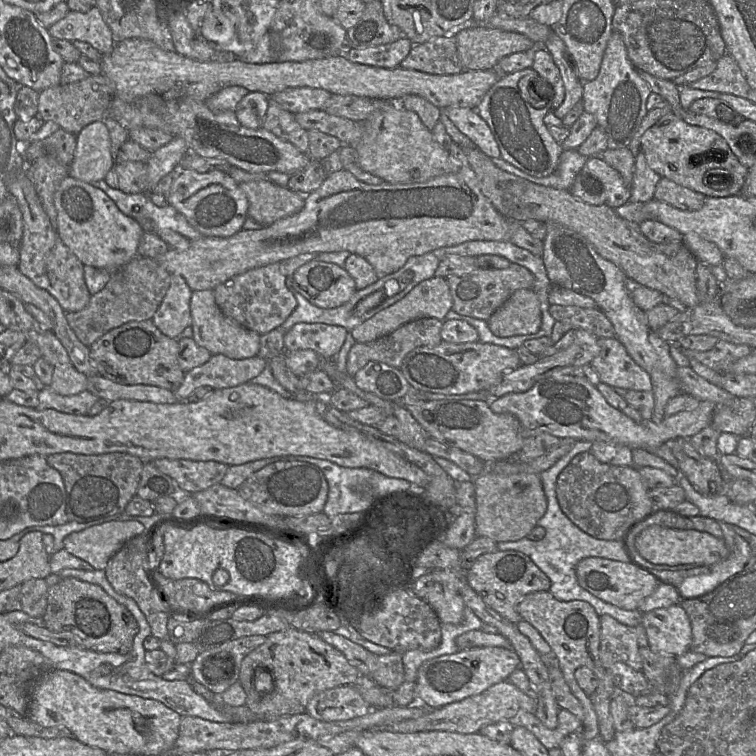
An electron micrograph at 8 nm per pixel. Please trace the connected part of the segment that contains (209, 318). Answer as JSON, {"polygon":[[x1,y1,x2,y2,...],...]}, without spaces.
{"polygon":[[214,290,192,291,190,310,193,330,192,338,212,355,222,354,237,360,258,355,261,335,225,316,215,302]]}

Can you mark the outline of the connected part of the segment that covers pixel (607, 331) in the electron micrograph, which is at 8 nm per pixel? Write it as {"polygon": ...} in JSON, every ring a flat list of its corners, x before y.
{"polygon":[[553,304,549,306,549,313,556,321,570,324,577,329,584,329,598,338,615,337,611,321,598,307,581,308]]}

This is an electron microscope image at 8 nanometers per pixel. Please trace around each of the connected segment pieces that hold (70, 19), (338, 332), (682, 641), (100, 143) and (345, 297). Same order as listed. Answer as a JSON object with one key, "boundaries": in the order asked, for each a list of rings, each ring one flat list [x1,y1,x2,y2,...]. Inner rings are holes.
{"boundaries":[[[97,6,85,13,69,11,48,32,53,39,87,42,103,54,109,54,116,43,114,34]],[[298,323,285,334,285,351,309,349,315,351,323,360,334,359,348,334,342,326]],[[679,603,644,613,642,626,652,651,677,657,690,650,691,623]],[[103,121,88,124,77,134,69,176,91,183,104,180,114,167,115,160,111,154,111,140,107,126]],[[318,259,298,268,292,277,295,289,320,308,337,308,347,303,357,290,344,267]]]}

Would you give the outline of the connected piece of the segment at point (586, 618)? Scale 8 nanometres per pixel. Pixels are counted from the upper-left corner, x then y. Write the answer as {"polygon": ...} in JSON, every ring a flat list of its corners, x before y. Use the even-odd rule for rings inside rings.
{"polygon":[[539,591,525,595,516,605,516,611,524,621,538,630,555,653,557,666,582,707,585,701,591,700,598,720,599,738,605,743,609,742,616,734,610,713,610,702,616,689,608,670,600,661,600,617,594,608,583,600,559,601,550,591],[579,667,589,668,597,679,597,687,592,695,583,692,575,679,574,673]]}

